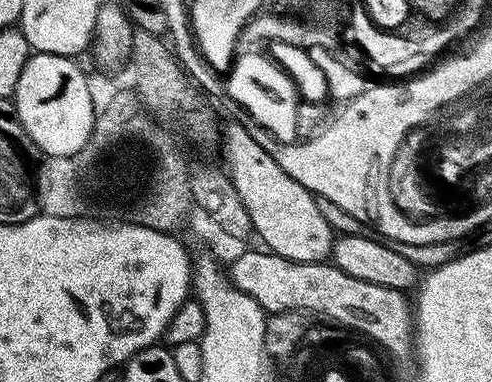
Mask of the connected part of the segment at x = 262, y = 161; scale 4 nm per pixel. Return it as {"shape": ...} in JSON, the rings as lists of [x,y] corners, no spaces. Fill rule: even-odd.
{"shape":[[[231,123],[224,131],[221,131],[221,146],[227,154],[227,167],[231,177],[231,183],[237,189],[237,193],[241,197],[241,201],[245,205],[245,209],[249,213],[249,221],[251,222],[252,232],[257,236],[264,248],[268,252],[279,255],[289,261],[299,263],[321,263],[330,256],[333,246],[333,234],[331,235],[331,223],[323,216],[320,200],[316,198],[310,191],[306,191],[304,187],[297,181],[293,181],[293,177],[289,177],[289,173],[285,173],[285,169],[281,169],[281,165],[277,165],[277,161],[259,144],[258,138],[253,134],[250,135],[245,128],[239,123]]]}

